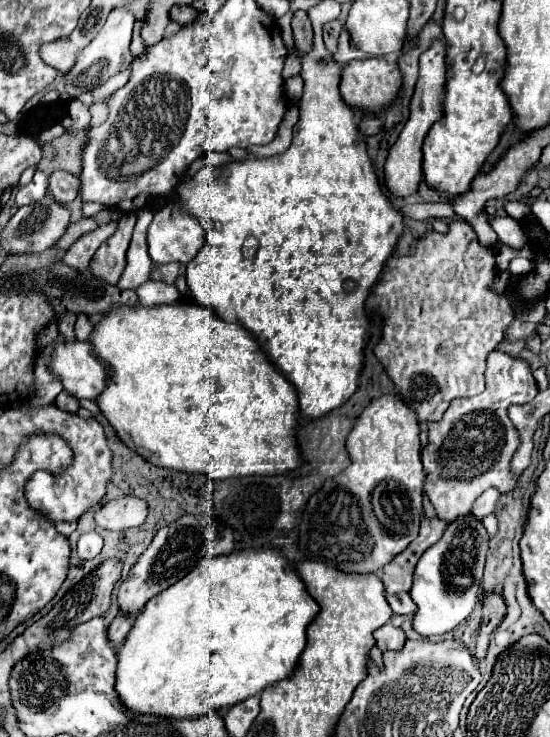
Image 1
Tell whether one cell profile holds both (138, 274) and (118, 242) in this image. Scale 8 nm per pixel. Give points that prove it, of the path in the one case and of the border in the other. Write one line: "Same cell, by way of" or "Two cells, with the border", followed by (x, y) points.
Two cells, with the border (116, 286), (126, 267), (126, 254), (137, 220), (136, 214)

